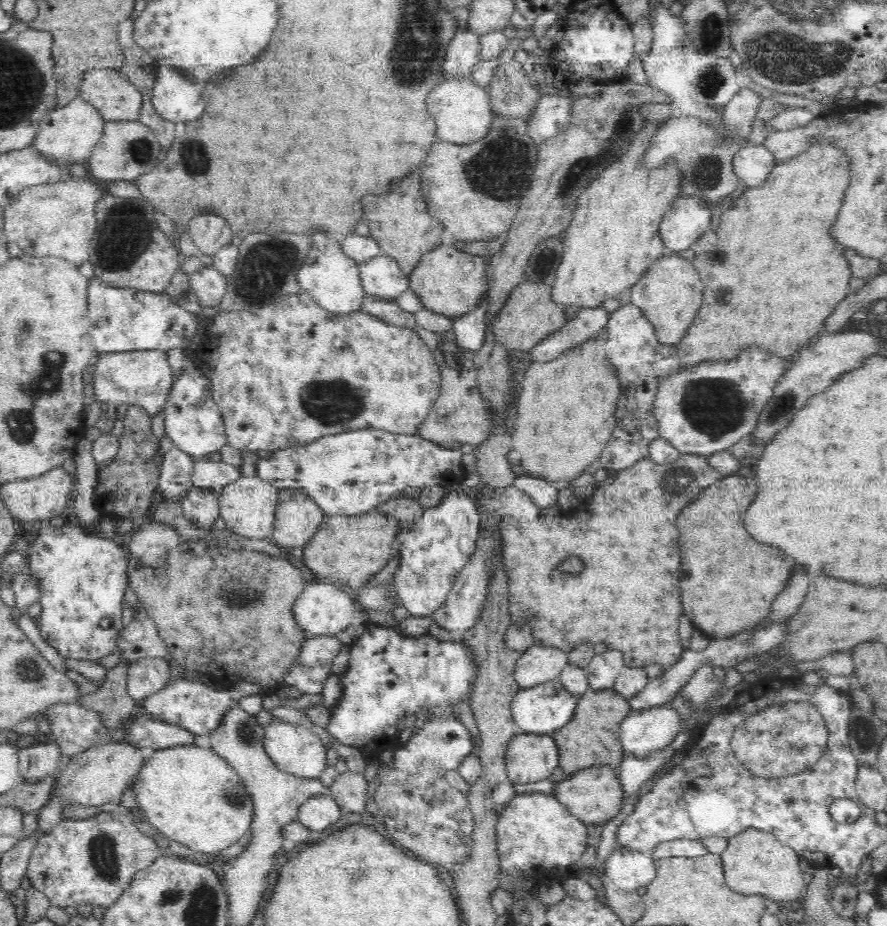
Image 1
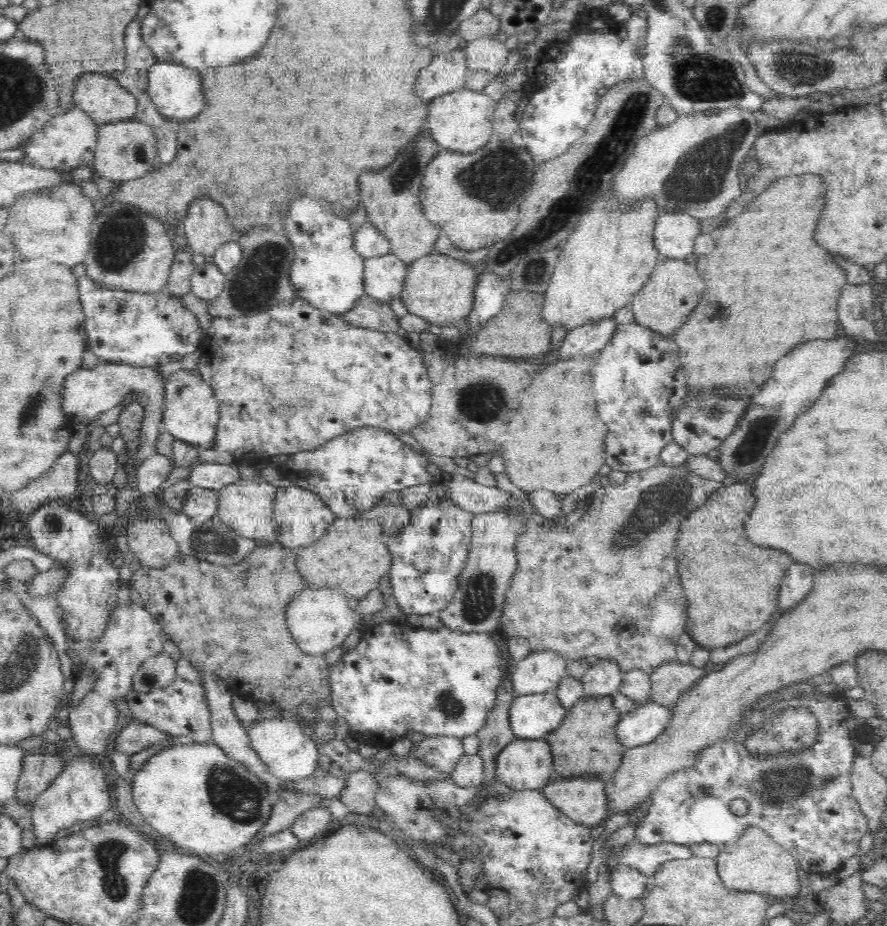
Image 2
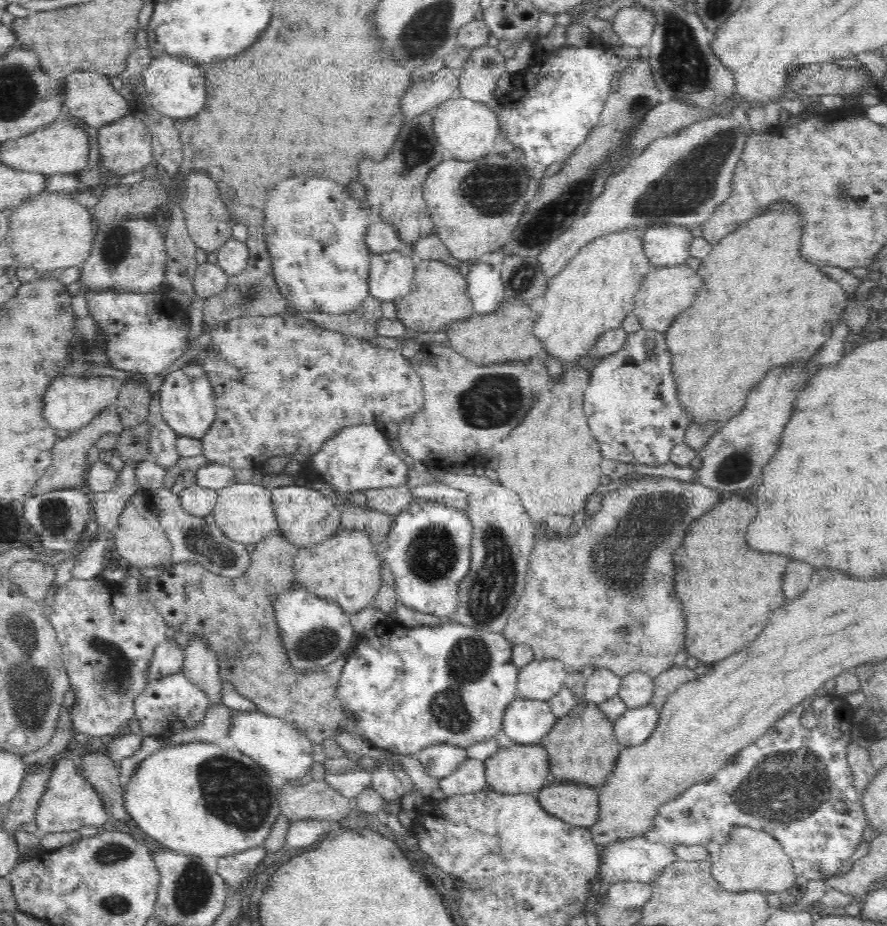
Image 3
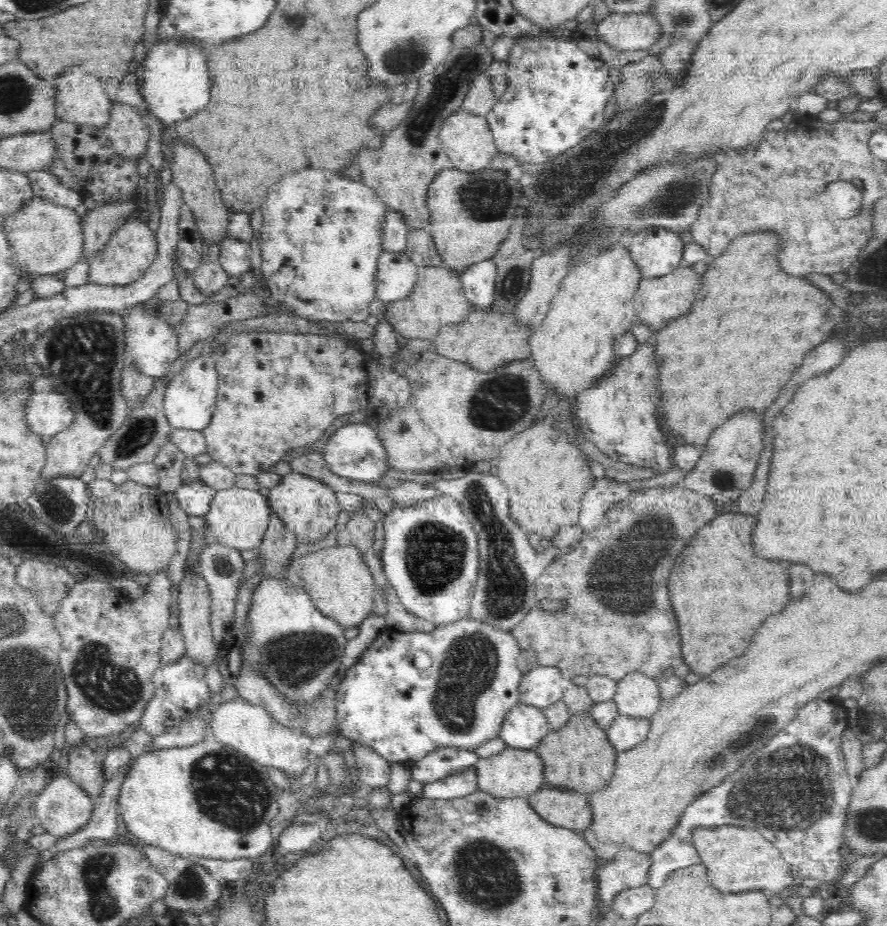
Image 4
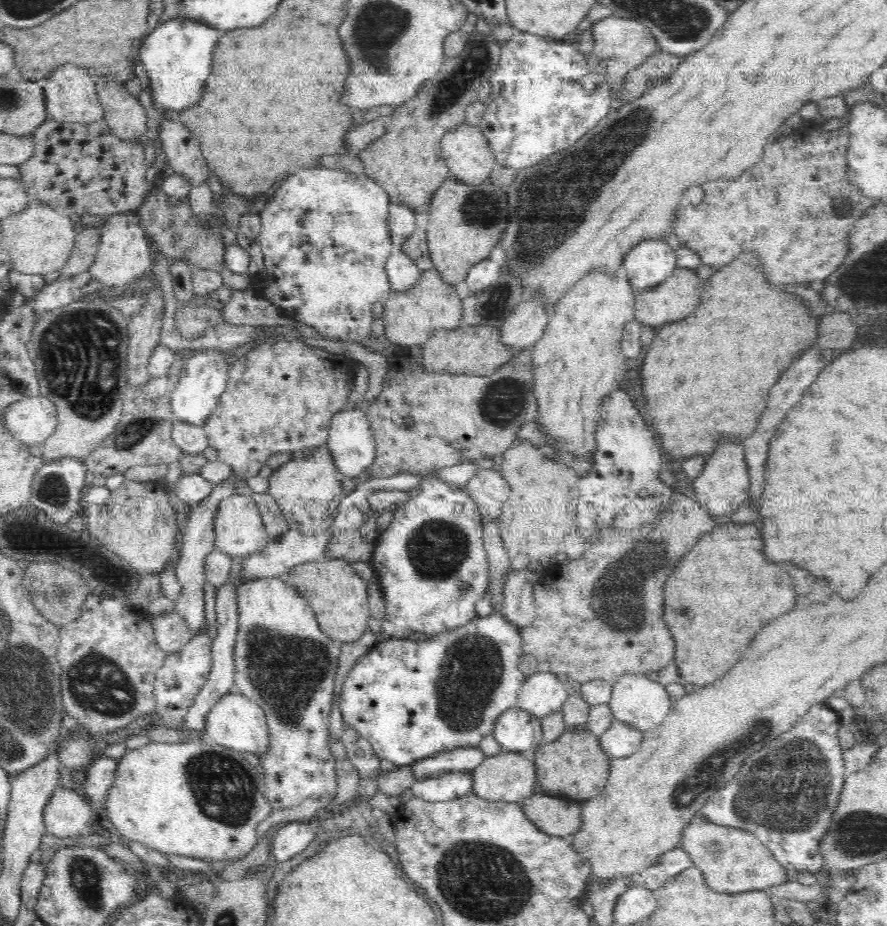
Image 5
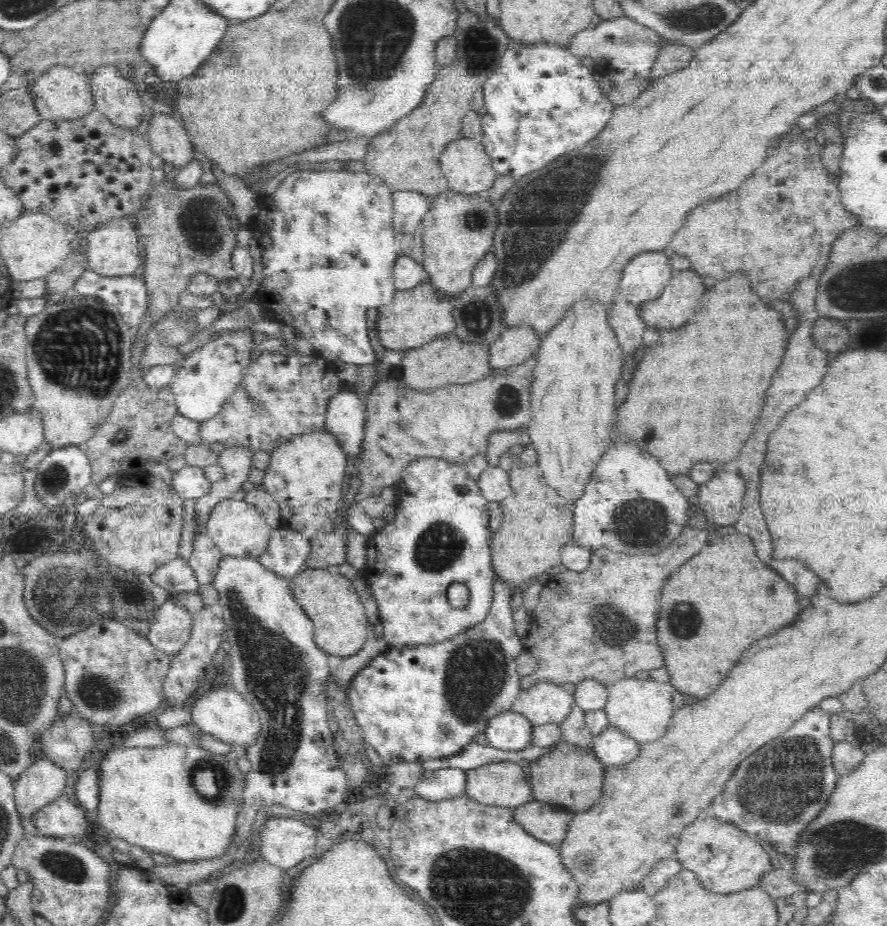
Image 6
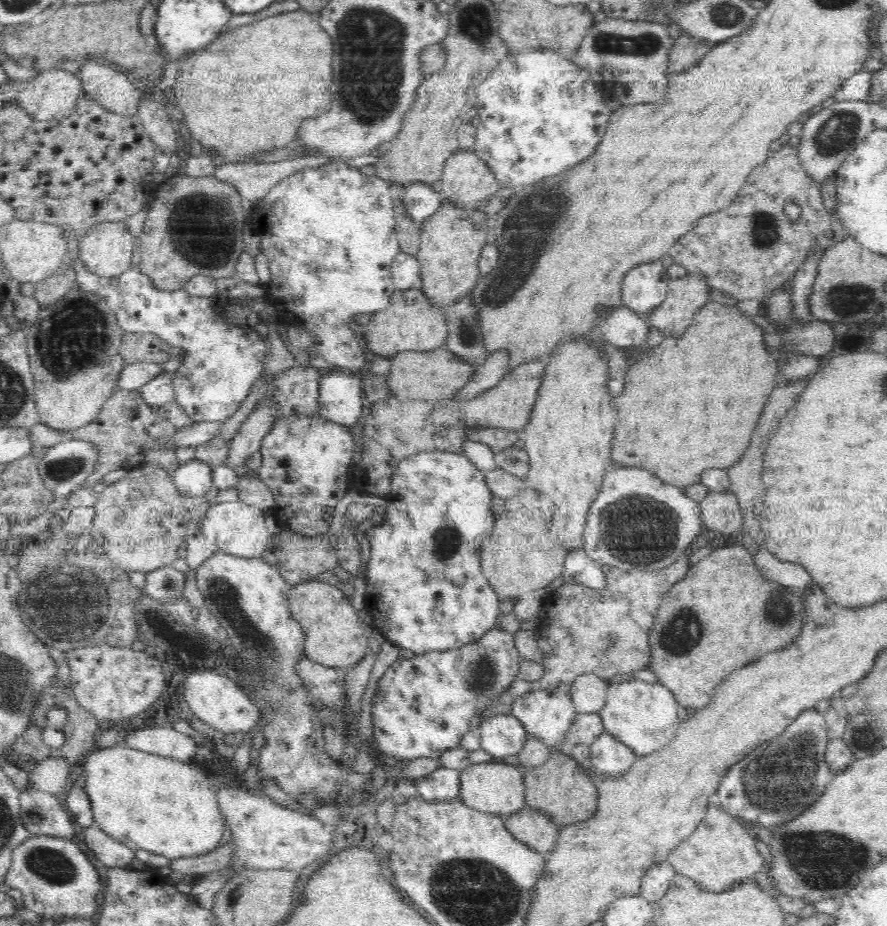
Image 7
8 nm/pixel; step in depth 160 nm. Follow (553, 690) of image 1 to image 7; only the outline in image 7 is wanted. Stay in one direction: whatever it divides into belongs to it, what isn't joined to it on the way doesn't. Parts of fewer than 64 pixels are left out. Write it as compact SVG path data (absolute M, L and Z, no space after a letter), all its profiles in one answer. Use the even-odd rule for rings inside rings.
M510 713L484 719L477 730L481 749L494 758L506 758L520 752L529 736L522 722Z

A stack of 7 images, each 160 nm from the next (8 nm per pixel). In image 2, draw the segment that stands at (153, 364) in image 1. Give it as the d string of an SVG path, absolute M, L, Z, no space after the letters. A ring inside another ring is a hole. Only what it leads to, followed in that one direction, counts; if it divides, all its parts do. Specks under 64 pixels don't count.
M101 362L92 369L78 369L69 374L61 390L61 409L72 420L72 424L91 424L94 417L118 406L132 392L132 399L142 403L145 417L141 426L141 439L136 452L129 458L129 464L142 464L148 456L156 453L154 444L162 428L165 378L158 372L159 366L130 366L118 362Z

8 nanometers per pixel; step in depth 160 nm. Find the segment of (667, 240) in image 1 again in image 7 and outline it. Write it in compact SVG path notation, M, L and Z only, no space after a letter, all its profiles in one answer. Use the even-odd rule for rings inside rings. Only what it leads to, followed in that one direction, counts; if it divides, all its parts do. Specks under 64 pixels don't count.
M660 260L632 268L624 276L622 304L646 317L664 302L670 280Z

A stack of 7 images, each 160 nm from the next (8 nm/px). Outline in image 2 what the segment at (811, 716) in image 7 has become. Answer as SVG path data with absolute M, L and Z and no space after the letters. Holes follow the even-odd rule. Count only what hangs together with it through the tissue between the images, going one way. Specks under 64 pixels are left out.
M815 692L810 696L791 698L783 702L773 702L763 709L746 712L742 724L738 726L732 738L716 742L714 746L702 750L696 758L694 770L678 770L666 776L660 786L651 794L652 802L648 812L635 830L635 841L644 845L673 843L678 845L695 845L708 842L716 846L738 838L744 830L758 827L767 832L779 846L796 859L799 868L813 875L828 876L840 871L844 860L848 860L858 852L859 844L867 832L867 818L853 795L851 787L851 770L854 757L857 756L853 747L847 718L849 710L842 694L824 694ZM788 708L805 708L818 721L818 736L811 747L800 749L795 753L778 753L765 759L756 757L746 749L744 740L752 730L758 730L761 722L768 722L777 713ZM742 798L748 802L745 815L737 816L730 810L730 802Z

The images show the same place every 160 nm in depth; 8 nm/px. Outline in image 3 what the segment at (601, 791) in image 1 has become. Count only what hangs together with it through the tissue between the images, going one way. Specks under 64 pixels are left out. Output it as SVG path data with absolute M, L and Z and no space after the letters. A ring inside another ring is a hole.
M553 782L536 792L540 806L572 827L591 827L600 815L598 789L585 784Z

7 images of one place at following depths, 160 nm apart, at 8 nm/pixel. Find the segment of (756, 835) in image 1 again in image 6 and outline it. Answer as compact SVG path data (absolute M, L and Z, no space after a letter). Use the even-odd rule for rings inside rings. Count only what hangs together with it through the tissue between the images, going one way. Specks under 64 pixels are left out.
M700 814L698 820L692 822L692 826L688 826L682 832L673 856L676 856L676 860L682 864L684 869L692 870L700 878L706 890L716 892L716 894L730 894L730 892L756 887L760 877L773 869L770 857L764 852L760 842L752 840L746 832L738 830L734 824L722 822L720 818L710 818L708 814ZM714 846L720 848L722 854L728 854L728 868L724 868L722 872L714 872L706 866L702 868L702 858L704 858L702 852Z

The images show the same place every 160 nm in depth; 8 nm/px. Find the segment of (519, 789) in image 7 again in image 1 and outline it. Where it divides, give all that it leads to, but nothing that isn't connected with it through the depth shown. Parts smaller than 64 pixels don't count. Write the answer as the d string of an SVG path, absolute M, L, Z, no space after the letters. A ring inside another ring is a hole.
M518 732L508 744L505 769L514 784L548 779L559 766L557 742L548 734Z

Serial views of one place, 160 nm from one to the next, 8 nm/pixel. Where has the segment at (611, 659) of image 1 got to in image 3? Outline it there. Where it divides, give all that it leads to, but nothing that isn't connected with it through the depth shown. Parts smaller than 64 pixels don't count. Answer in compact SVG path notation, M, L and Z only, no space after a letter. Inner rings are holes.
M606 667L595 668L595 672L584 680L584 701L599 705L618 694L623 677Z

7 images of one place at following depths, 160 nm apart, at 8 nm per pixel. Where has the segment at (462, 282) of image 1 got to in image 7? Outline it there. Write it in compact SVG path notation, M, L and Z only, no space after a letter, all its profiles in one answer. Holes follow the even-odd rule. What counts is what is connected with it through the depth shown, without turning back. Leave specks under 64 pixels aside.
M416 287L408 290L396 289L390 304L370 317L359 334L361 341L366 342L366 348L377 354L378 358L388 359L402 351L434 350L445 345L449 333L442 309L433 306L421 289Z

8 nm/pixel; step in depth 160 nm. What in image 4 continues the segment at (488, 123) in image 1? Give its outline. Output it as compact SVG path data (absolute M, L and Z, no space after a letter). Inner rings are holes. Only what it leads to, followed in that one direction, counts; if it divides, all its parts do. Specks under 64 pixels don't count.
M458 110L443 124L439 133L439 139L446 156L452 160L452 166L466 172L476 172L490 166L498 156L497 148L486 123L486 118L472 115L465 110Z

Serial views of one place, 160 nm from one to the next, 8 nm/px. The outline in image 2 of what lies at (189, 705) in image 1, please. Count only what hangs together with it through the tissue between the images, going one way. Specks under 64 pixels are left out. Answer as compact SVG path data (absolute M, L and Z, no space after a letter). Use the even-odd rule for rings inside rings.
M176 677L164 688L149 693L130 691L125 696L136 722L149 724L171 736L191 736L194 743L212 741L211 714L204 689L199 683Z

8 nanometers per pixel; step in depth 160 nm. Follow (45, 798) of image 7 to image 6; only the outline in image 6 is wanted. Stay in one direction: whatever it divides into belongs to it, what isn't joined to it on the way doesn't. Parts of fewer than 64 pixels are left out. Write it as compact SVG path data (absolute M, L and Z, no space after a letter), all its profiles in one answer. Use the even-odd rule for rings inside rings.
M64 794L33 814L33 833L45 837L75 839L88 827L86 809L74 804Z

